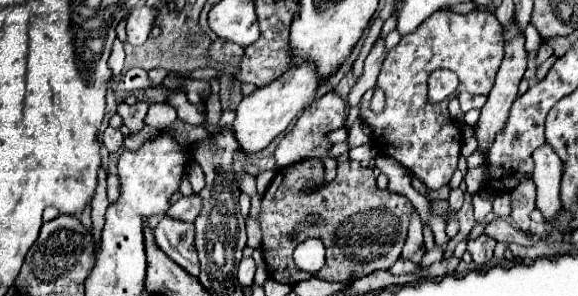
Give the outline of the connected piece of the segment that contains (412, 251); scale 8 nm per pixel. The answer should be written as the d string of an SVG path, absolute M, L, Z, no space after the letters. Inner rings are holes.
M414 212L412 218L410 218L410 230L408 230L408 240L404 244L404 250L402 250L402 258L406 260L412 260L412 262L420 262L422 256L426 254L424 250L424 244L422 244L422 220L420 216Z

